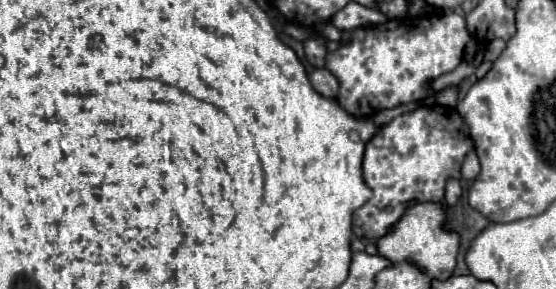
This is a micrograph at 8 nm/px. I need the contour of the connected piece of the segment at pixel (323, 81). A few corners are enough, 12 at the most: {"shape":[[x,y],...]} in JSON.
{"shape":[[316,69],[310,83],[326,99],[338,93],[338,81],[328,69]]}

